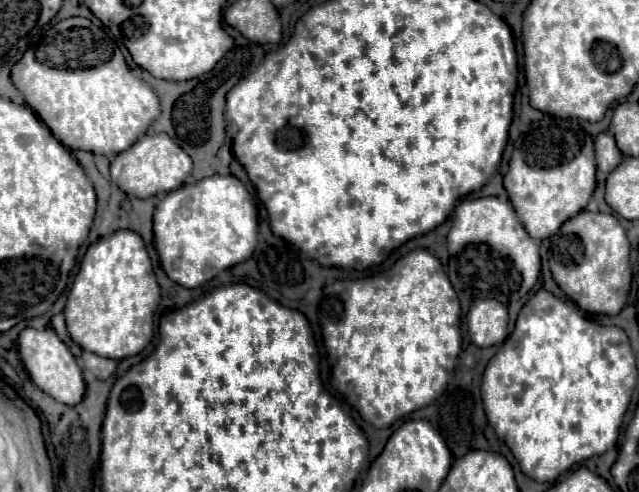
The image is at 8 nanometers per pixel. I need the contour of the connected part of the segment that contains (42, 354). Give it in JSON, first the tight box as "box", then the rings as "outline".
{"box":[19,327,85,407],"outline":[[[31,327],[23,329],[19,333],[19,355],[21,355],[25,369],[29,371],[31,381],[41,391],[45,391],[49,397],[53,397],[59,403],[71,405],[71,407],[77,405],[83,399],[85,381],[83,381],[81,369],[77,365],[75,357],[71,355],[71,351],[67,349],[67,345],[55,335],[55,331],[51,327],[43,329],[43,331],[37,331],[37,329],[31,329]]]}

